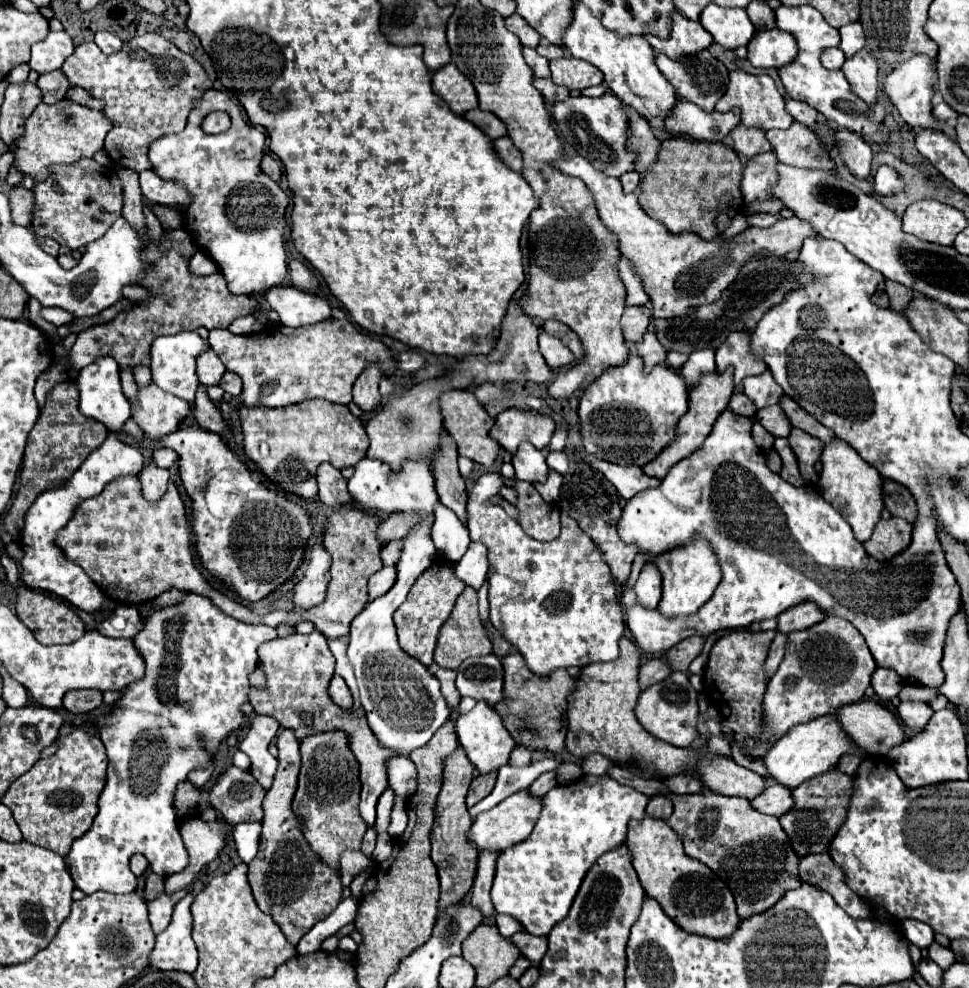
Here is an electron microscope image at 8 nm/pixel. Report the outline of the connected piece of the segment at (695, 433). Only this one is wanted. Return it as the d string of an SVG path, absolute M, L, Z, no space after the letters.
M728 370L728 372L724 372L724 374L716 374L716 372L714 372L714 374L702 376L700 386L694 386L694 388L690 390L688 412L680 418L680 422L678 422L678 426L676 426L676 436L674 436L674 440L672 440L652 462L648 462L648 464L642 468L644 474L662 480L674 464L678 464L682 458L694 454L694 452L698 450L698 446L702 446L704 440L708 438L708 434L710 434L710 430L712 430L716 418L726 410L728 400L730 400L732 394L734 394L732 370Z

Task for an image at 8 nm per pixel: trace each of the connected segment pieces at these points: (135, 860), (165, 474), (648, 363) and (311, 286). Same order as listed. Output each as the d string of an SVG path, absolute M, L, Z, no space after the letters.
M134 854L134 856L130 858L130 870L132 870L136 876L142 876L146 868L148 868L148 860L146 860L142 854Z
M150 460L144 466L144 470L140 472L140 480L142 480L142 494L144 494L144 498L150 500L150 502L156 502L166 492L166 486L168 486L168 480L170 480L170 472L164 470L164 468L158 468Z
M652 332L644 334L644 340L632 348L632 354L638 354L644 360L644 374L650 374L650 370L658 364L664 364L666 360L666 350L662 344L656 340Z
M290 260L288 272L290 272L290 282L292 282L294 288L316 294L316 290L318 290L318 280L314 278L314 274L312 274L300 260Z

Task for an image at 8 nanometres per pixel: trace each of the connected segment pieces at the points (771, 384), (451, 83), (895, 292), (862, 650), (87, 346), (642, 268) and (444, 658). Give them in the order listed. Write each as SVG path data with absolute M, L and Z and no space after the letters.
M766 370L760 376L746 378L742 386L744 386L744 394L754 402L754 406L758 410L760 408L766 408L770 404L778 404L778 398L784 394L782 388L774 382L770 370Z
M450 62L432 74L432 90L450 106L454 114L464 114L478 106L472 82Z
M886 280L886 294L890 298L890 306L898 312L902 312L908 306L908 302L914 298L914 292L910 288L890 282L890 280Z
M826 616L812 628L792 632L786 642L784 660L776 674L770 678L764 694L762 732L758 738L744 740L744 754L750 756L758 744L772 746L780 736L788 734L788 730L798 724L810 722L824 714L832 714L844 704L862 700L874 670L876 662L866 646L866 640L850 622L842 618Z
M128 168L116 170L118 178L122 180L124 190L124 218L136 226L146 240L146 258L148 258L148 270L142 278L142 286L146 286L152 292L150 302L142 302L134 306L132 312L122 312L112 322L102 324L94 328L94 334L84 334L84 358L82 364L70 364L70 368L84 368L92 364L98 356L112 356L120 368L124 366L138 366L150 362L150 346L152 340L166 334L178 334L182 330L196 330L200 326L212 328L228 328L236 318L248 316L258 308L258 302L252 296L234 296L226 288L226 280L222 274L210 274L210 276L192 276L188 272L188 260L196 252L196 246L192 242L192 236L186 230L174 230L170 236L164 234L162 244L154 246L146 234L144 214L142 214L142 192L138 186L138 172Z
M564 154L562 158L554 160L552 166L558 168L562 174L580 178L588 186L596 202L598 218L616 236L620 254L630 260L646 294L650 296L654 318L674 318L690 308L714 302L716 298L720 298L722 290L726 290L734 282L734 278L738 276L740 268L748 258L756 254L784 256L786 252L800 250L806 238L816 238L812 226L804 224L796 216L780 218L770 228L750 226L732 242L726 242L722 238L702 240L692 232L672 236L660 222L656 222L642 210L634 192L624 194L618 178L610 178L604 172L594 170L578 154Z
M466 586L464 592L456 598L456 604L454 604L448 620L440 628L436 650L434 650L434 662L440 668L456 670L466 658L470 658L470 656L486 656L486 654L492 652L492 642L484 634L484 628L482 628L480 618L478 618L478 606L476 606L476 602L478 602L476 590L470 588L470 586Z

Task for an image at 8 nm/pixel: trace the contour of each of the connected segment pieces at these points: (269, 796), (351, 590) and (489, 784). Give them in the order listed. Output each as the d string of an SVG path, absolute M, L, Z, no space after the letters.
M284 728L276 740L278 746L278 772L274 776L274 784L272 788L266 792L266 798L262 802L264 808L264 818L262 818L262 836L260 836L260 852L256 854L256 858L248 864L248 882L252 886L252 894L254 900L258 904L258 908L272 916L276 920L276 924L282 928L284 936L288 938L290 944L298 944L300 938L320 920L324 920L342 900L342 880L340 874L336 874L334 868L328 868L328 864L310 850L308 842L304 840L304 834L300 830L300 822L296 818L296 814L292 812L292 798L296 792L296 780L298 780L298 772L300 772L300 742L294 736L294 730Z
M340 508L338 512L328 516L328 524L326 524L326 532L324 532L324 548L330 552L332 556L332 568L330 568L330 582L328 582L328 591L326 598L322 604L310 608L300 614L284 614L284 610L280 612L268 612L262 622L268 626L278 626L278 624L292 624L294 631L296 624L300 620L312 620L316 630L322 632L326 638L340 638L344 634L348 634L350 630L350 622L354 620L354 616L368 604L368 590L366 590L366 580L370 574L374 574L376 570L382 568L380 562L380 542L376 538L376 528L380 524L378 518L372 518L374 514L364 514L358 508Z
M496 772L474 776L474 780L470 784L470 792L468 792L468 806L474 806L482 798L486 798L492 792L494 782L496 782Z

